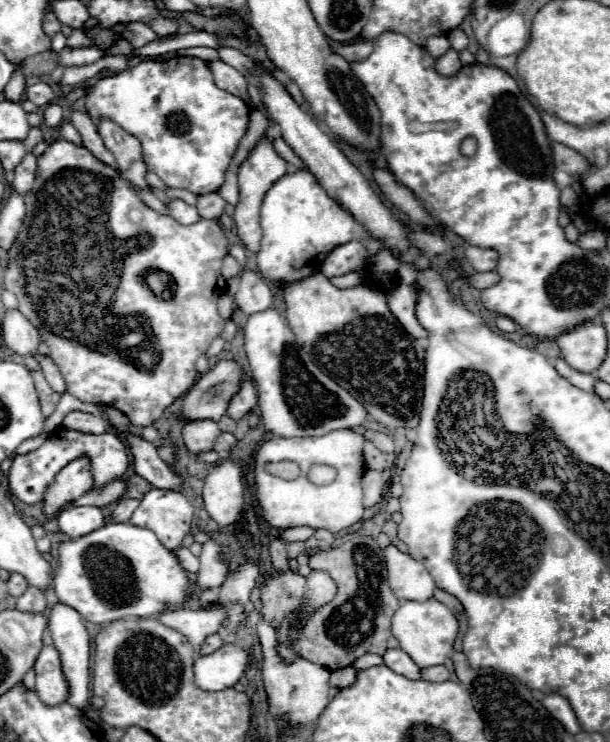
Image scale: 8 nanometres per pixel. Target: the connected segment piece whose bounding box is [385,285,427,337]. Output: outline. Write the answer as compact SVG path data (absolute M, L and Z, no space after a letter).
M397 285L391 287L387 293L387 303L389 309L393 311L393 315L397 317L397 321L405 327L405 331L409 331L409 335L413 337L427 337L427 331L419 325L417 317L415 317L415 291L411 285Z

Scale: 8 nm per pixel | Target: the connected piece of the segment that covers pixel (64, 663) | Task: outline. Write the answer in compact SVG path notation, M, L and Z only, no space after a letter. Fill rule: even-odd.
M63 603L55 605L51 615L49 615L49 633L53 637L53 647L61 655L61 669L63 669L65 681L69 683L69 699L67 699L67 703L71 703L77 709L85 711L85 715L89 719L101 723L99 713L89 707L89 689L87 687L89 687L89 649L91 649L91 643L89 643L89 633L87 633L87 629L83 625L81 615L75 609L71 609L71 607L63 605Z

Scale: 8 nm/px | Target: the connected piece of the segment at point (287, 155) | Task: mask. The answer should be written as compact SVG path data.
M277 137L277 139L273 141L273 149L275 149L275 151L277 151L277 153L287 161L287 163L293 163L293 165L297 165L297 167L301 167L301 169L305 167L303 161L293 153L293 149L291 149L291 147L281 139L281 137Z

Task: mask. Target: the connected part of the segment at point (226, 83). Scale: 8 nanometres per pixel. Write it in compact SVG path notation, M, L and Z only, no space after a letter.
M213 61L213 63L209 63L209 67L213 71L213 77L215 77L215 83L219 89L225 89L231 95L245 99L245 103L251 107L251 101L247 95L247 79L237 69L233 69L231 65L227 65L223 61Z

